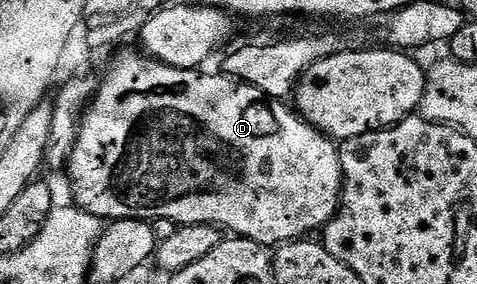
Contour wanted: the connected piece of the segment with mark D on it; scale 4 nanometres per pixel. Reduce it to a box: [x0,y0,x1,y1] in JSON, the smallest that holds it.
[68,53,342,248]

